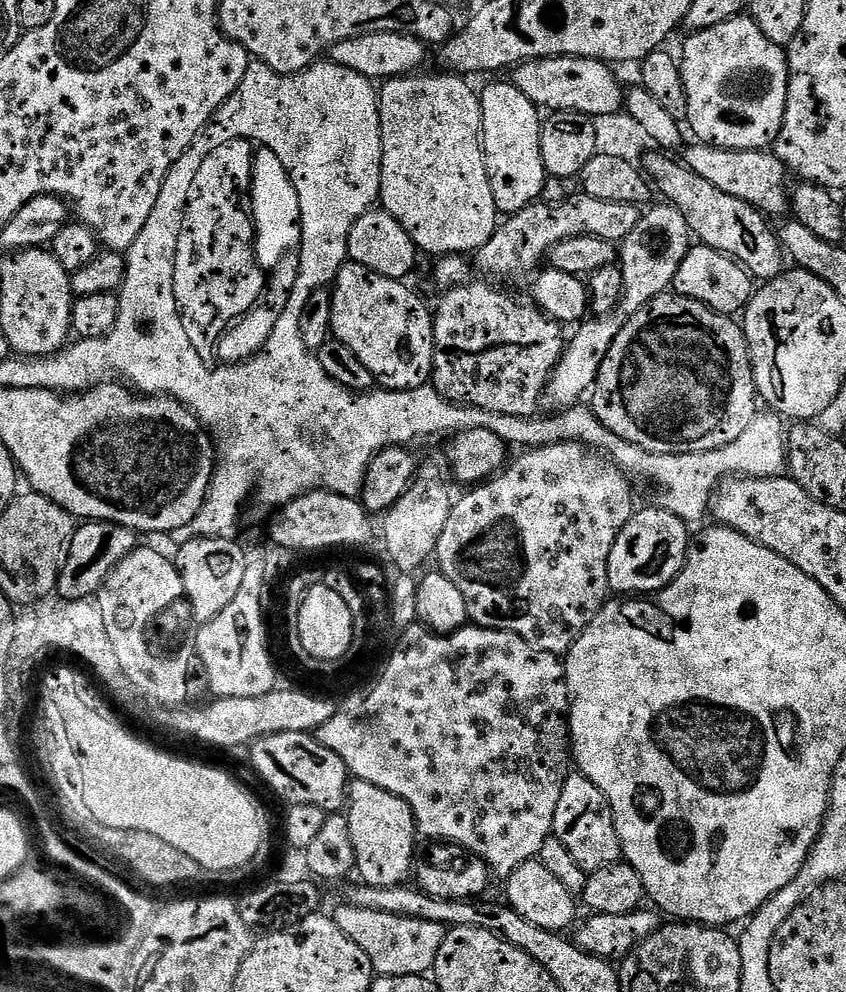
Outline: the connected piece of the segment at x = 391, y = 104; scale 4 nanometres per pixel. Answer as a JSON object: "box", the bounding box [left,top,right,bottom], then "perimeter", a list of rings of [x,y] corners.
{"box":[378,74,498,258],"perimeter":[[[413,74],[411,76],[395,76],[393,80],[383,81],[378,88],[380,101],[380,129],[382,130],[382,166],[380,167],[380,199],[383,211],[389,212],[410,234],[410,238],[416,243],[421,253],[429,252],[432,258],[441,256],[459,256],[461,254],[475,254],[481,246],[490,242],[498,227],[498,213],[494,202],[494,190],[490,190],[490,178],[486,174],[486,162],[484,161],[484,146],[480,131],[480,97],[477,89],[467,84],[467,79],[456,74],[440,74],[444,76],[424,76],[425,74]]]}

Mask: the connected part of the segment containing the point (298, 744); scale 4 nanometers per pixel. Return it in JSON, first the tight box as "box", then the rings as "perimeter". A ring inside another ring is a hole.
{"box":[251,732,350,814],"perimeter":[[[287,732],[264,736],[251,745],[252,764],[256,772],[285,800],[285,805],[305,804],[336,814],[347,805],[350,773],[347,766],[310,732]]]}

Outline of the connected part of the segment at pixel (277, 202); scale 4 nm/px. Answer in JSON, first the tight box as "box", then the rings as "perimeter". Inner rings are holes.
{"box":[232,147,302,340],"perimeter":[[[257,147],[252,157],[252,186],[250,189],[250,215],[256,230],[256,261],[266,277],[266,302],[256,308],[256,316],[232,336],[232,340],[264,340],[268,333],[273,333],[274,322],[278,322],[278,314],[286,310],[286,302],[290,298],[290,290],[294,290],[294,282],[298,279],[298,262],[300,261],[300,243],[302,242],[302,226],[300,225],[300,203],[298,190],[294,190],[294,182],[290,182],[290,174],[286,174],[286,166],[282,166],[278,154],[269,148]]]}

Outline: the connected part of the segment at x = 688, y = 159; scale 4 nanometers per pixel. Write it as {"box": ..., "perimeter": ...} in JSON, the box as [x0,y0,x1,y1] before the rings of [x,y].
{"box":[682,143,790,217],"perimeter":[[[693,143],[693,148],[685,147],[682,162],[694,174],[706,178],[722,194],[738,198],[750,207],[763,212],[765,217],[783,217],[790,208],[790,171],[772,150],[738,150],[737,148],[714,148],[710,144]]]}

